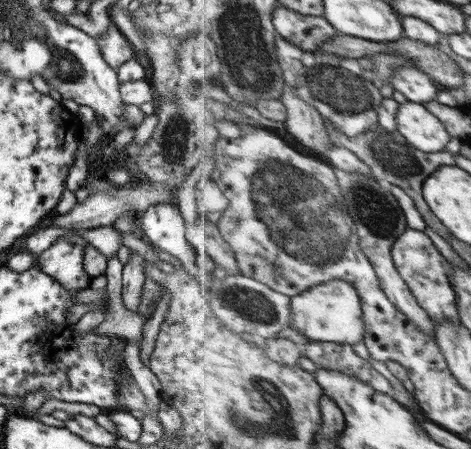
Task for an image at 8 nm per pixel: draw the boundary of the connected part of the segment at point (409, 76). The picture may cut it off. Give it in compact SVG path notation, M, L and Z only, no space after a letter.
M418 67L396 69L392 83L408 100L425 105L436 101L443 90L434 78Z

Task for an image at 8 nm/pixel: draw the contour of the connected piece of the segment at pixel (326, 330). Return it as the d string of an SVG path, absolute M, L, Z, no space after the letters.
M336 279L320 284L293 297L290 311L291 324L294 328L307 335L310 340L325 343L358 344L365 342L367 321L364 320L363 299L353 284L342 279Z

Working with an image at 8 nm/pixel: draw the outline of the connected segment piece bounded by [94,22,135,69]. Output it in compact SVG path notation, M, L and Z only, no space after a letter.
M114 22L111 23L108 32L101 34L101 36L94 36L94 38L101 48L105 62L113 69L134 58L135 51L131 47L129 40Z

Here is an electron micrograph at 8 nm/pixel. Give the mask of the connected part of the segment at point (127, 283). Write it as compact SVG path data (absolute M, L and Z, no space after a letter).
M131 250L131 257L121 270L121 299L124 306L136 313L140 306L140 297L144 286L145 274L142 266L143 258Z

